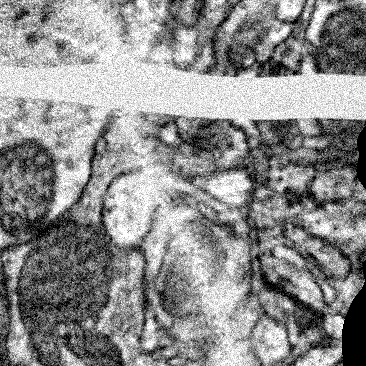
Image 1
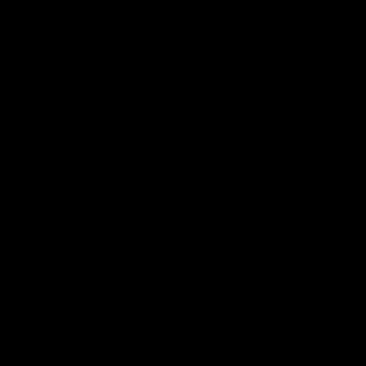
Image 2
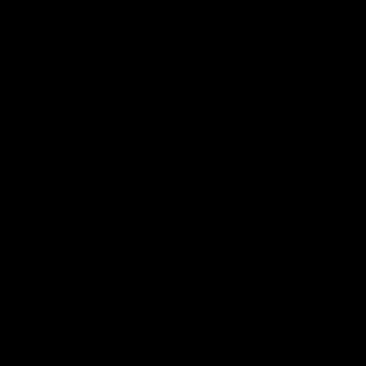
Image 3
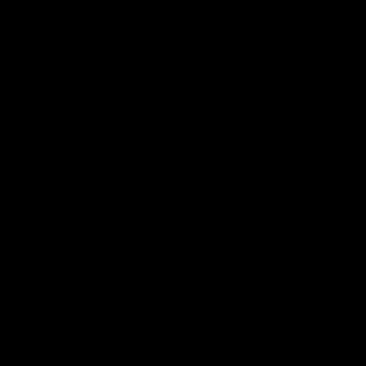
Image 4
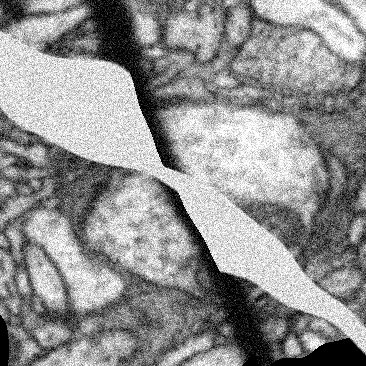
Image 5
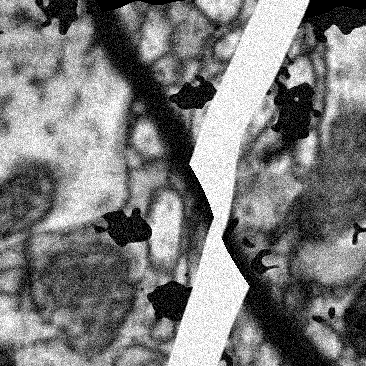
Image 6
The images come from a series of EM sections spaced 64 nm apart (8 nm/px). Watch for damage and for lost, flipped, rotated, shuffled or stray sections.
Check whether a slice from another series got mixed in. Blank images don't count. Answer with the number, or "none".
5

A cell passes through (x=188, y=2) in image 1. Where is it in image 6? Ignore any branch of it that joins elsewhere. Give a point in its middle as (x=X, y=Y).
(x=166, y=73)

